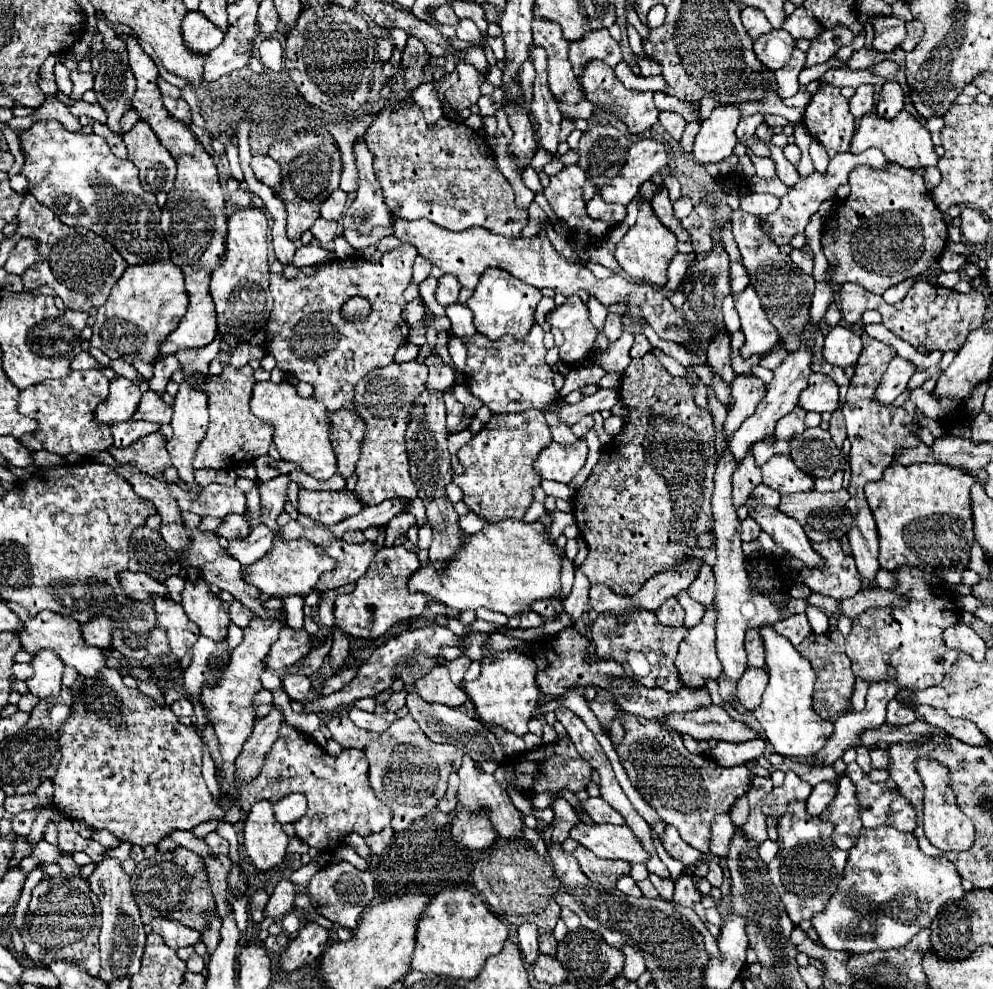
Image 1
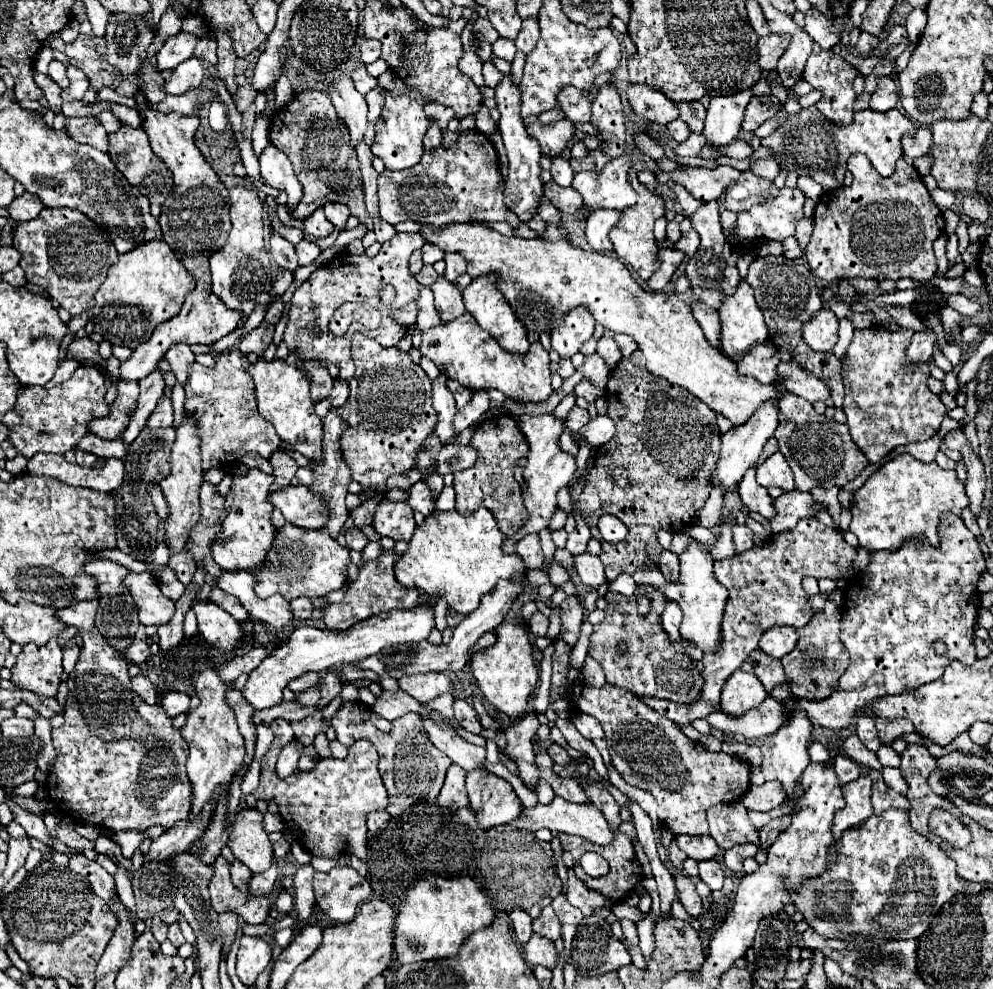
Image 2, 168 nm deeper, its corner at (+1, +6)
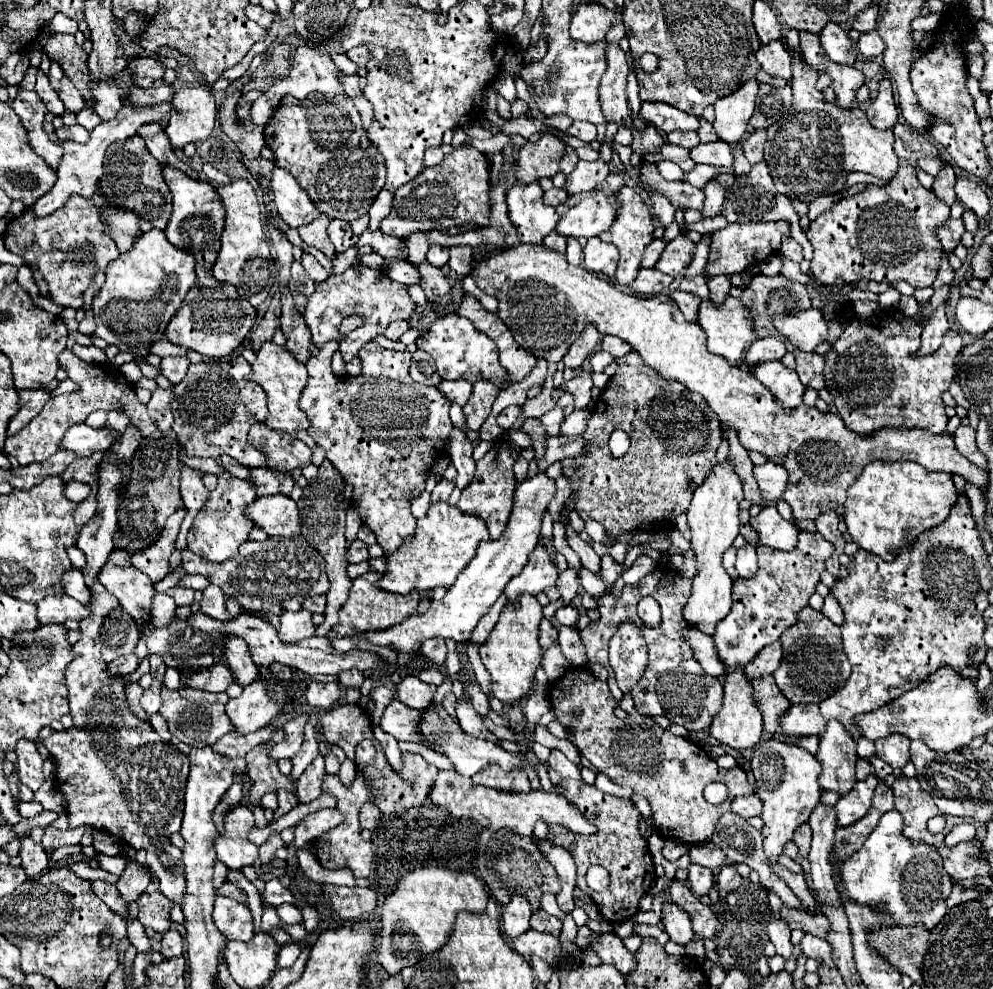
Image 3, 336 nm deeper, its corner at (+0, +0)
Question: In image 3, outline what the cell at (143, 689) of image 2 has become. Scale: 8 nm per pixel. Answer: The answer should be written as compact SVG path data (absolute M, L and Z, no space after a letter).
M129 683L129 685L125 687L125 695L127 695L127 703L129 703L133 715L139 717L139 719L147 719L147 713L145 713L145 709L143 709L141 703L139 703L139 699L141 699L141 695L143 695L141 685L139 685L139 683Z

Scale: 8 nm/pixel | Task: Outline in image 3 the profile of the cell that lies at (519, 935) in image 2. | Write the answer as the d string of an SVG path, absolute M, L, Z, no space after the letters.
M513 895L511 903L503 907L503 933L513 941L525 931L529 931L529 917L531 917L531 907L527 899L521 895Z

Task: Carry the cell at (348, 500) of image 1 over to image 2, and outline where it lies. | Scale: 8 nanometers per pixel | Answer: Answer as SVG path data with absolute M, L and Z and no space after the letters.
M282 487L270 493L270 503L282 511L284 519L302 529L320 529L326 523L326 505L308 487Z

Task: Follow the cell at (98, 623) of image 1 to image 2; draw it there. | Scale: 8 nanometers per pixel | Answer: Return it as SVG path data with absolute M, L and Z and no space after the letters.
M96 599L76 601L70 607L58 609L58 619L64 621L66 625L74 625L78 631L90 631L94 627L96 609L98 609L98 601Z

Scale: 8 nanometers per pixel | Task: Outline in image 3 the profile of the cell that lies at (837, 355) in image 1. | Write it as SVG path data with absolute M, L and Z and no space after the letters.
M819 309L775 317L775 325L779 333L783 333L801 351L815 351L815 347L827 341L829 333L829 325Z

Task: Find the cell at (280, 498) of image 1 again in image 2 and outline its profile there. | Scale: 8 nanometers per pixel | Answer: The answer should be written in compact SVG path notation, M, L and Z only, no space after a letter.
M250 469L246 475L234 477L232 489L226 495L226 517L216 535L216 543L212 545L212 557L224 571L252 573L266 557L266 551L270 549L276 535L276 529L270 523L270 513L274 507L270 507L266 501L272 481L274 475L262 473L258 469Z

